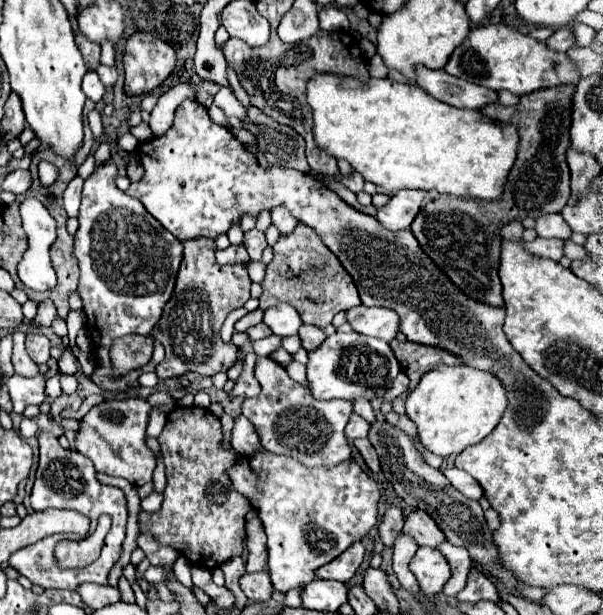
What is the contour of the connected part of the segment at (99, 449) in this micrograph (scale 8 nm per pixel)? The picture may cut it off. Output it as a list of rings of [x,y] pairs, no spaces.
[[[141,397],[127,399],[109,399],[91,407],[89,413],[79,421],[79,429],[75,435],[75,449],[89,457],[99,473],[111,477],[123,477],[135,487],[151,481],[155,471],[155,455],[145,443],[145,427],[151,405]]]

